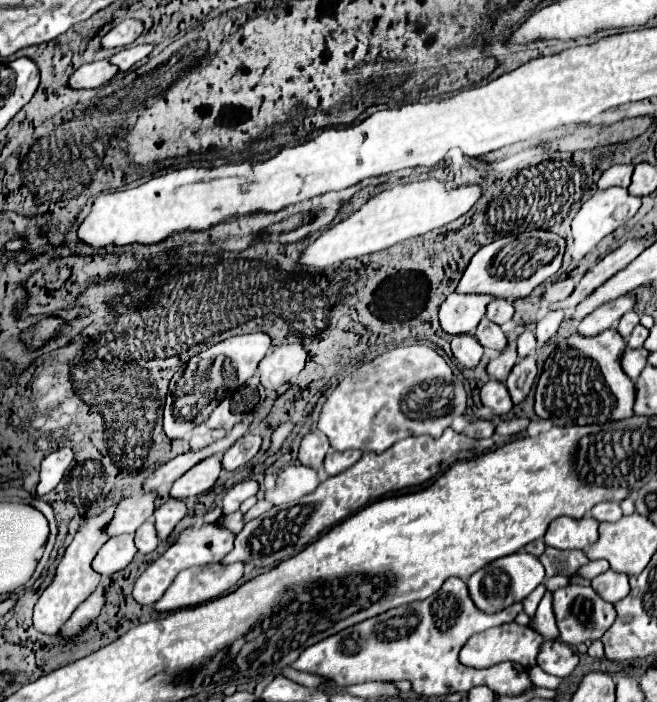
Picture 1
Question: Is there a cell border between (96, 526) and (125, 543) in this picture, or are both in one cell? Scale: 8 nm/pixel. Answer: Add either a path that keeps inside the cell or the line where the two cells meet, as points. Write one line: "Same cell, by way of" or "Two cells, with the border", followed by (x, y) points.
Two cells, with the border (100, 550), (100, 548), (106, 542), (108, 542), (108, 540), (111, 537)

